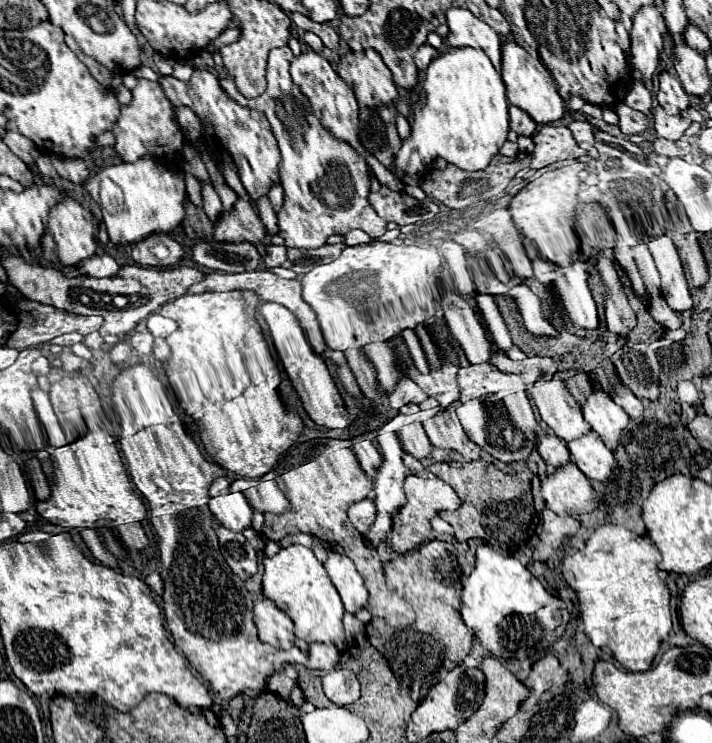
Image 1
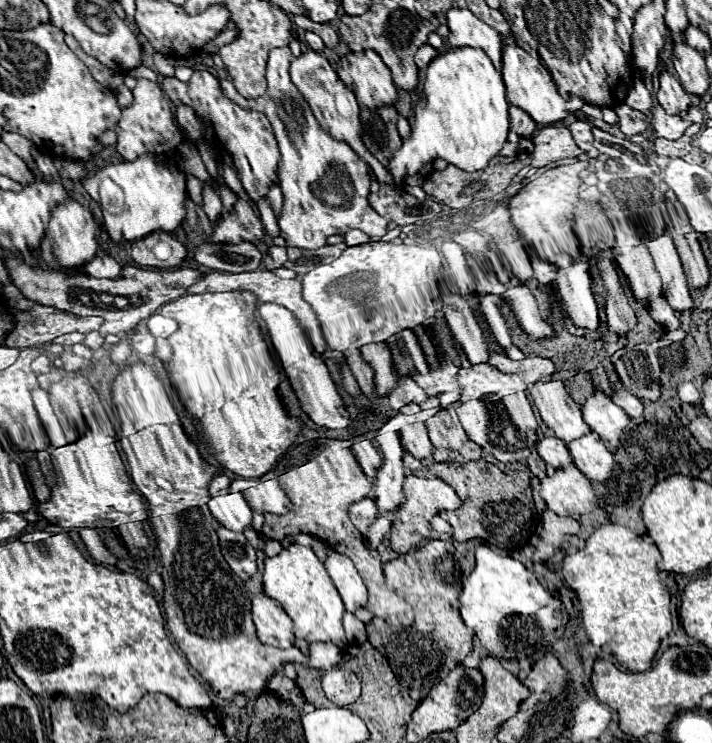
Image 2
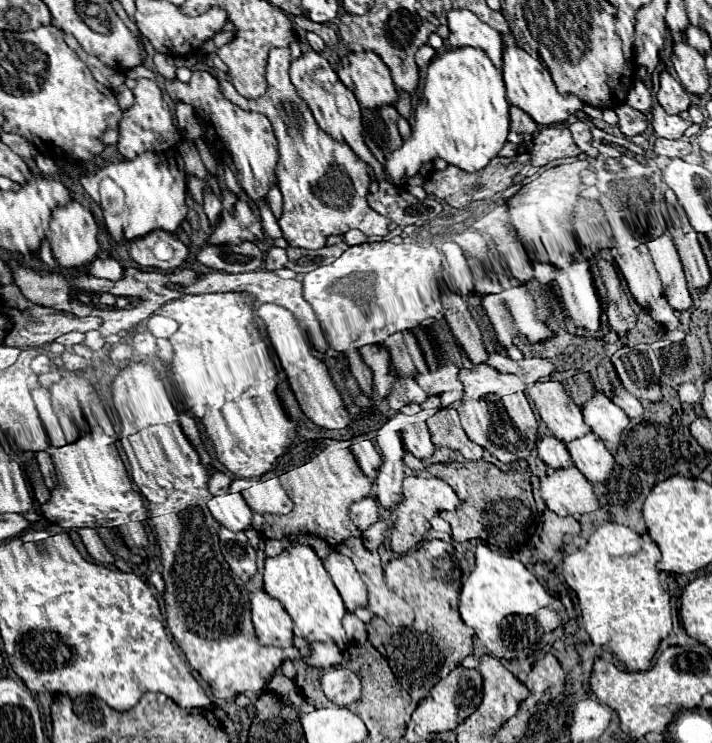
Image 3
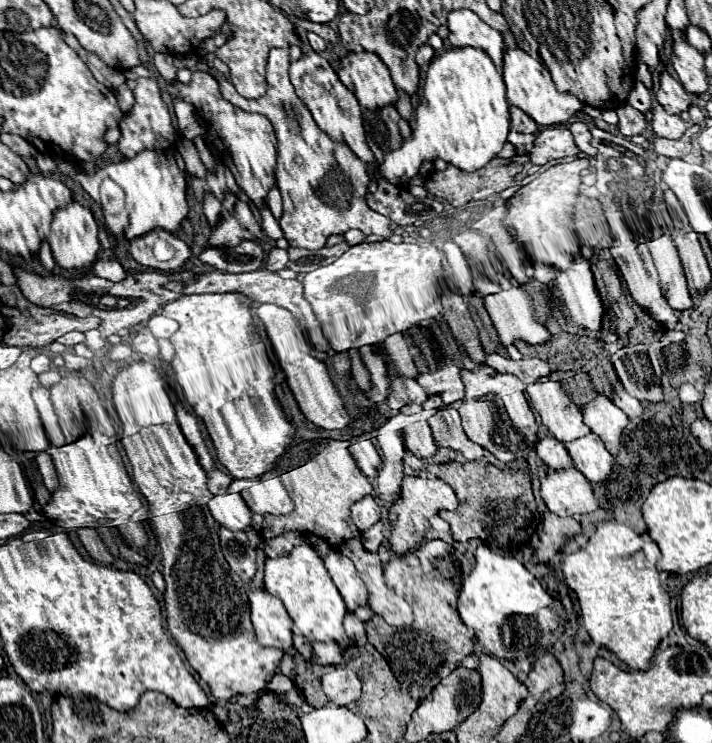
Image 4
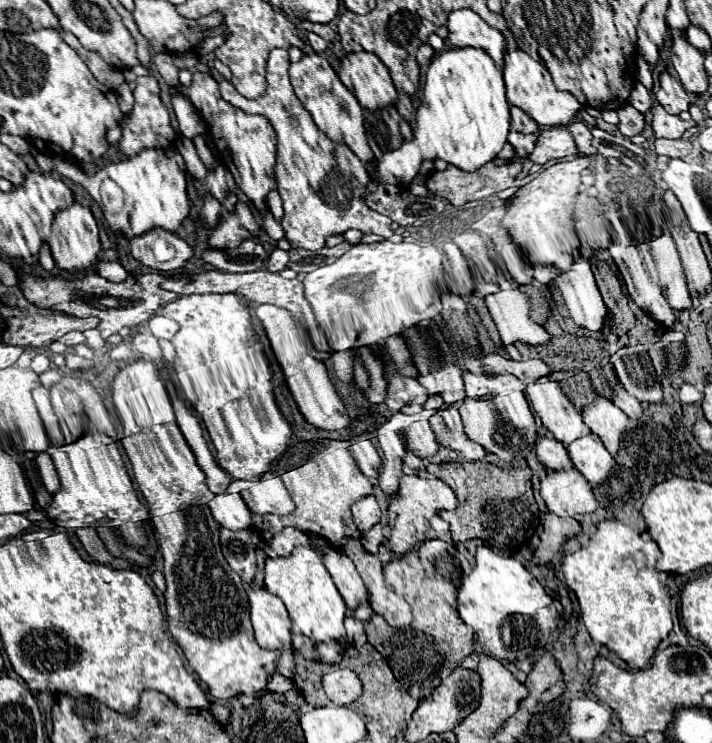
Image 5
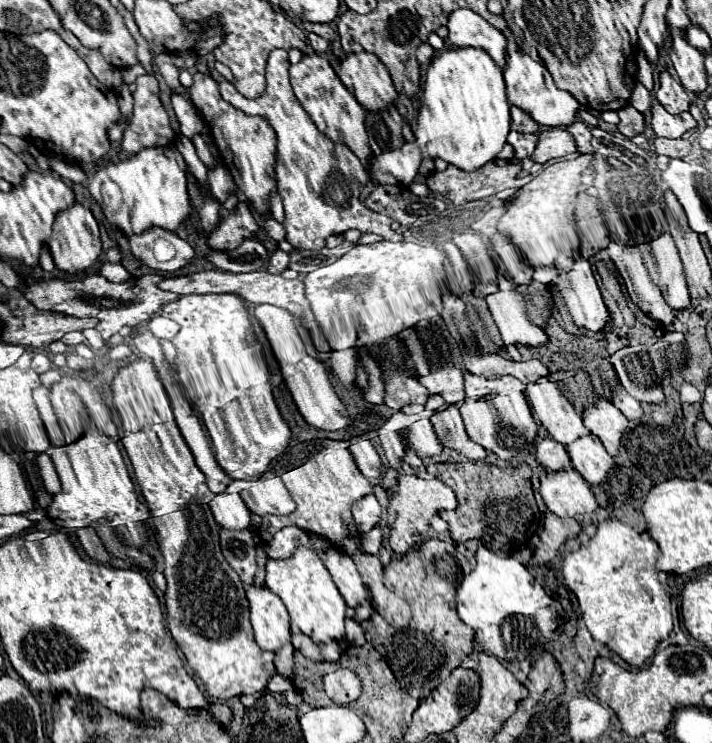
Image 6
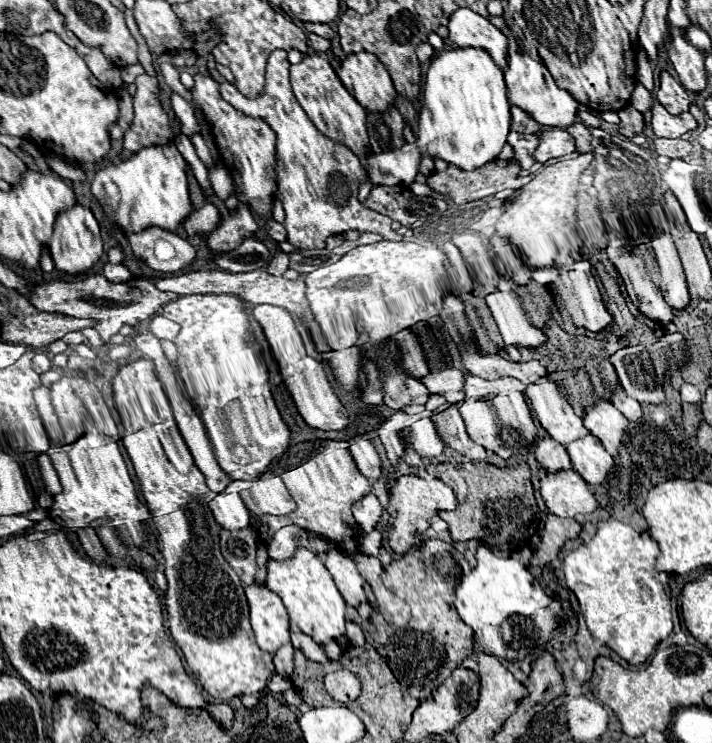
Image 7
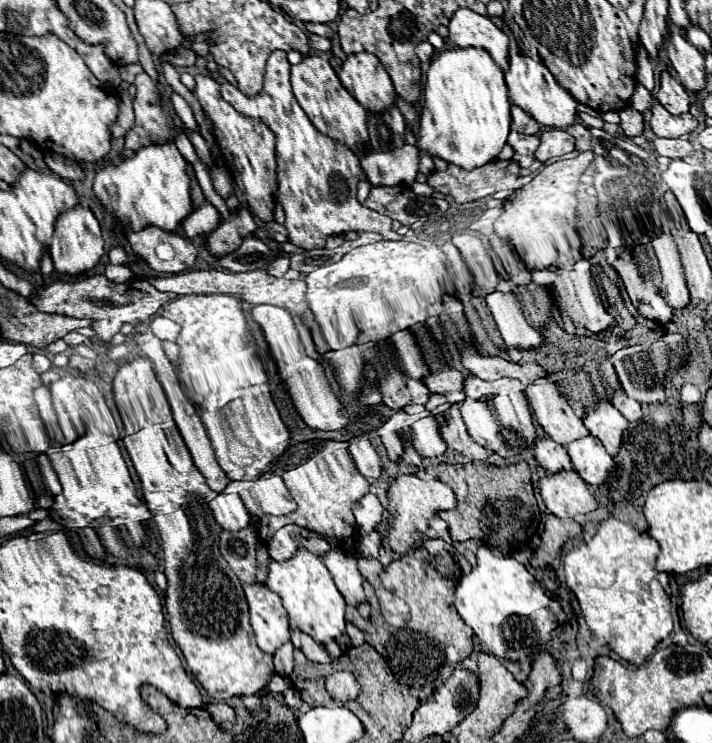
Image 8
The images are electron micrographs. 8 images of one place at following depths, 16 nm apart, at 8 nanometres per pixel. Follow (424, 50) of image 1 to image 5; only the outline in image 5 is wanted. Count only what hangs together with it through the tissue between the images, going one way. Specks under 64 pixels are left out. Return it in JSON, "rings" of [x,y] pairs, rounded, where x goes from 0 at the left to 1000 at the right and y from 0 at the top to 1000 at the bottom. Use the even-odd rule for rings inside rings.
{"rings":[[[593,59],[593,62],[587,65],[587,70],[584,70],[584,81],[587,81],[587,86],[590,86],[590,89],[604,86],[607,75],[610,75],[610,65],[607,65],[604,59]]]}

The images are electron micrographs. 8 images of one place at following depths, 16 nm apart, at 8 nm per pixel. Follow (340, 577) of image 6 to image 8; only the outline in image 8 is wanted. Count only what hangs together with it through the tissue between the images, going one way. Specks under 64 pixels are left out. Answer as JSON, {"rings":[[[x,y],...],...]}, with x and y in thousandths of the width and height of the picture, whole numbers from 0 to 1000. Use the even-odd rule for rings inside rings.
{"rings":[[[469,738],[461,746],[455,746],[452,754],[455,754],[458,764],[463,767],[463,773],[469,778],[469,786],[475,789],[486,813],[503,816],[506,810],[511,810],[508,773],[503,767],[500,751],[480,738]]]}

